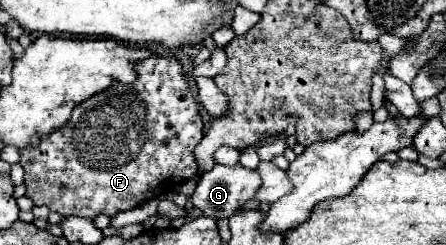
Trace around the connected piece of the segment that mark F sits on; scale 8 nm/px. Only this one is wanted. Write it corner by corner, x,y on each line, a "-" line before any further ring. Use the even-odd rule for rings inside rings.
152,55
144,61
140,61
136,65
136,73
138,75
138,81
132,83
132,85
124,85
124,83
118,83
118,85
112,85
110,89
106,89
106,93
100,93
100,95
94,95
90,97
90,101
84,101
82,105
78,105
70,117
70,121
60,127
58,131
46,135
46,137
40,137
40,143
36,147
26,147
26,149
20,149
20,165
24,167
24,183
28,187
26,195
34,201
34,205
46,205
50,211
56,211
64,217
68,215
78,215
78,217
96,217
96,215
108,215
108,217
114,217
116,213
120,211
128,211
128,209
134,209
138,207
140,203
146,203
154,197
168,197
180,183
188,181
190,177
194,177
198,173
198,163
194,159
194,147
202,141
204,137
204,121
198,113
198,103
194,101
192,97
192,91
190,91
190,85
188,85
188,79
184,77
184,71
182,71
182,63
176,59
176,57
170,57
170,55

